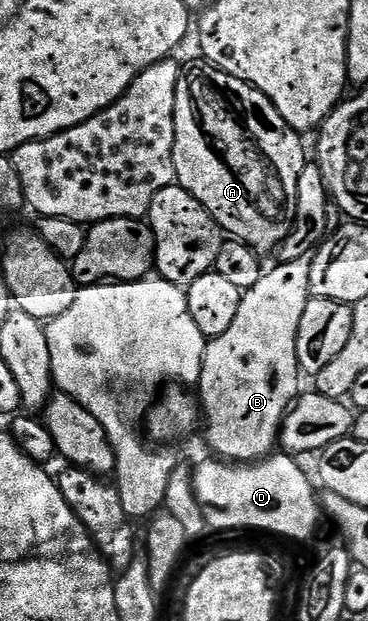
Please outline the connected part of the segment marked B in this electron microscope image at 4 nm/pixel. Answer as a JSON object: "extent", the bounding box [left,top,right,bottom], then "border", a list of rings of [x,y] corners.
{"extent":[196,257,312,463],"border":[[[303,257],[287,263],[279,262],[278,267],[267,270],[244,292],[240,309],[232,326],[220,337],[209,340],[203,359],[203,372],[196,386],[200,400],[200,411],[204,416],[206,439],[215,456],[232,463],[257,463],[273,454],[280,443],[282,423],[299,394],[298,379],[300,368],[296,353],[296,337],[300,333],[300,317],[312,298],[310,294],[310,259]]]}

